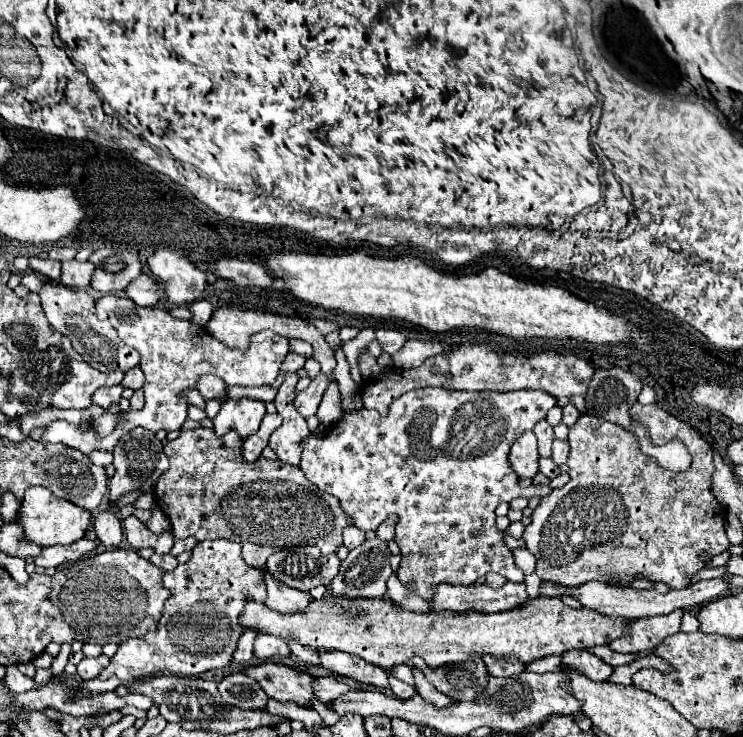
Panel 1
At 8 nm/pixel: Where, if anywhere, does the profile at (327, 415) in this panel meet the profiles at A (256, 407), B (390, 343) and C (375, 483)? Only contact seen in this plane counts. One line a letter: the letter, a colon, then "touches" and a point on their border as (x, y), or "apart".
A: apart
B: apart
C: touches (336, 419)

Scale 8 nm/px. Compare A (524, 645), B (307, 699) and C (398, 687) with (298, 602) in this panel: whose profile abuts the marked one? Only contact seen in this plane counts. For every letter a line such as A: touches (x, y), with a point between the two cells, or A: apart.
A: touches (288, 611)
B: apart
C: apart

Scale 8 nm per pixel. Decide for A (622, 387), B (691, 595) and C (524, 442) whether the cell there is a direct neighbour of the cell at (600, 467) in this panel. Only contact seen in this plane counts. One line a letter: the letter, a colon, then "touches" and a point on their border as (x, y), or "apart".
A: touches (625, 429)
B: touches (588, 581)
C: apart

